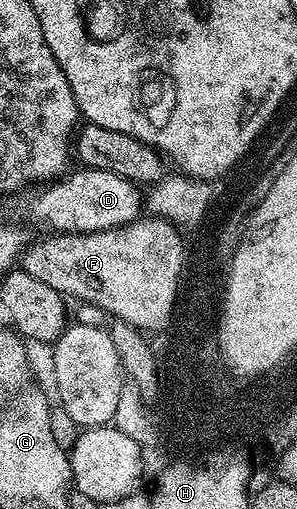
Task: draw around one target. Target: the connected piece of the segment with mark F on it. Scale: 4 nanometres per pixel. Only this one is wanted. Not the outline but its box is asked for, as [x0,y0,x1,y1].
[19,216,185,332]

